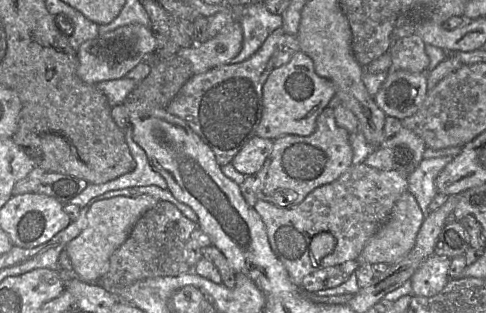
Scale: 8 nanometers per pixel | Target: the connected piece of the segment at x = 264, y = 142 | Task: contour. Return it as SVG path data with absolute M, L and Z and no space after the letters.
M255 135L234 156L231 164L245 176L255 176L272 151L273 140Z

